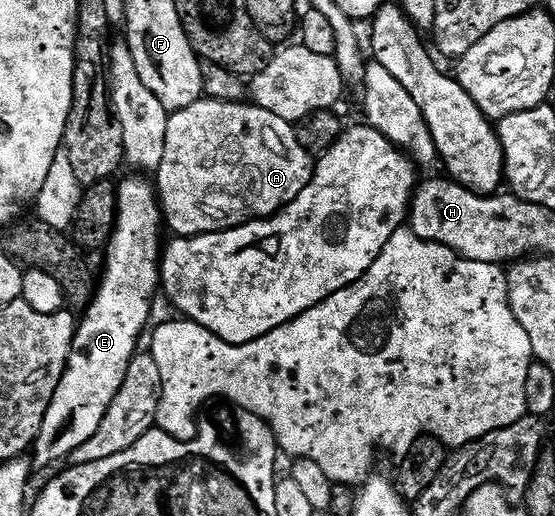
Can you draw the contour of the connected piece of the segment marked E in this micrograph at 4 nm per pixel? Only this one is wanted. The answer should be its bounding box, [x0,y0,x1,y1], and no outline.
[32,179,163,468]

